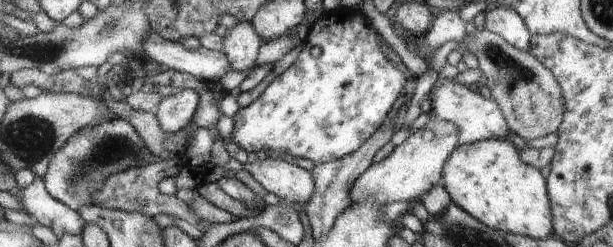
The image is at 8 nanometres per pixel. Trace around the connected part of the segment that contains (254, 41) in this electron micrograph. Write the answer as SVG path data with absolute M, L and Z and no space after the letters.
M240 20L233 28L229 28L222 38L223 50L231 68L247 74L253 71L263 41L255 32L252 23Z

